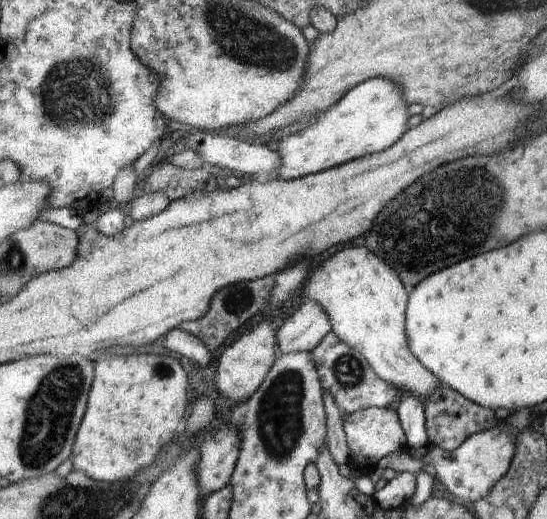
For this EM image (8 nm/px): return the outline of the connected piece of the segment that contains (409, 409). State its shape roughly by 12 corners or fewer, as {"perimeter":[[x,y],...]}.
{"perimeter":[[400,388],[395,408],[406,434],[406,451],[426,455],[425,407]]}

